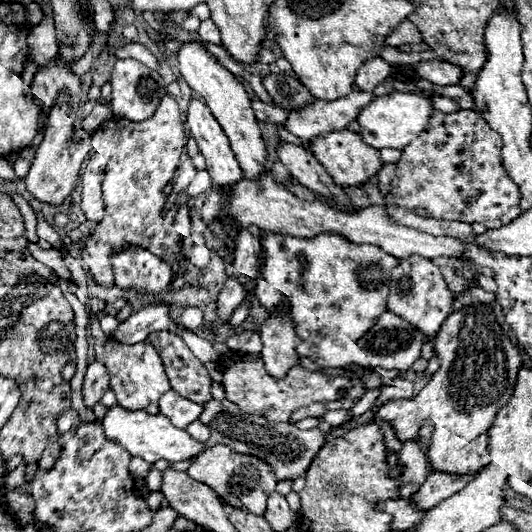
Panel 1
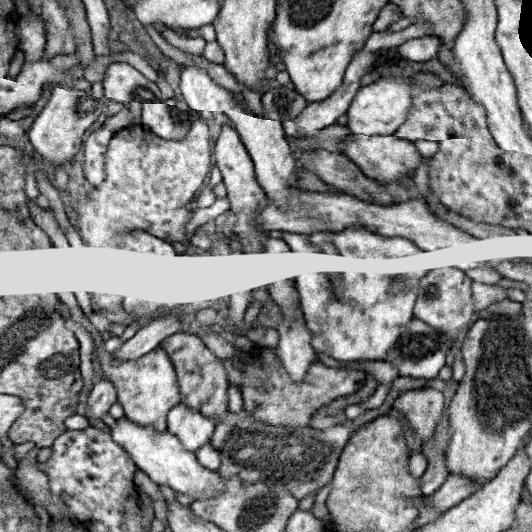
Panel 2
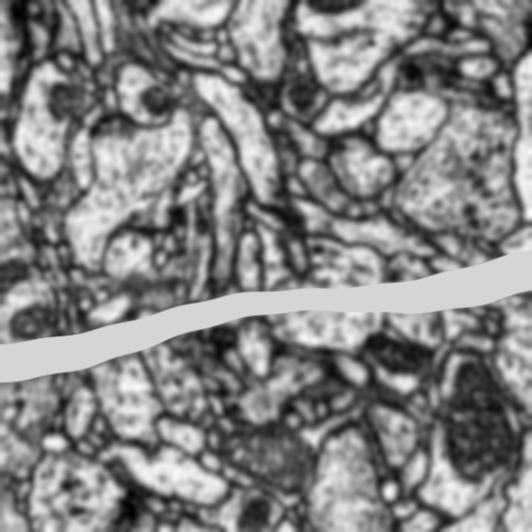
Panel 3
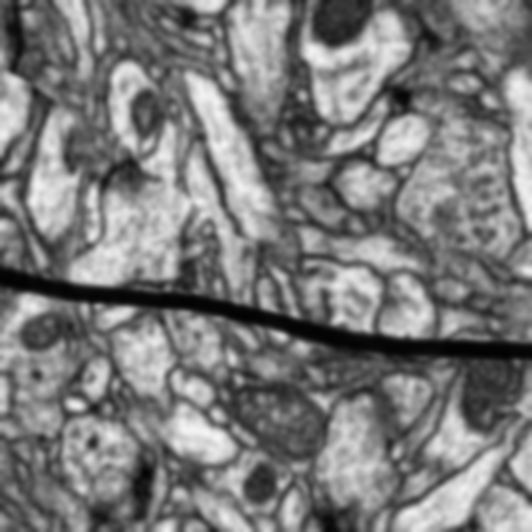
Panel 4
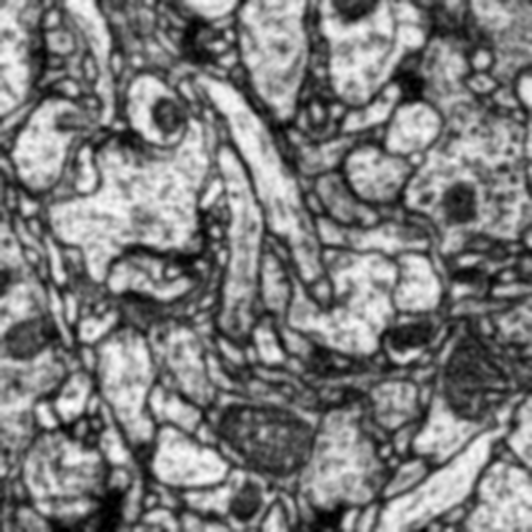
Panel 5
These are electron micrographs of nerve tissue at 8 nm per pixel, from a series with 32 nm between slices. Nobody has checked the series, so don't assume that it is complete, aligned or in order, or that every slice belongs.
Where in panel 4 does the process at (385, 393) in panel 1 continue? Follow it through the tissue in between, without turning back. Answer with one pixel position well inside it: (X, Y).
(291, 426)

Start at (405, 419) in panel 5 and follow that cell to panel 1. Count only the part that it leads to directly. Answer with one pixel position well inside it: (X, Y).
(408, 415)

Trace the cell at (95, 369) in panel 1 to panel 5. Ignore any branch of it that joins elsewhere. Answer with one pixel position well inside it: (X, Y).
(75, 392)

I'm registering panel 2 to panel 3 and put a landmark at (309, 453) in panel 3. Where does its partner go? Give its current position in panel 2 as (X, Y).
(333, 446)

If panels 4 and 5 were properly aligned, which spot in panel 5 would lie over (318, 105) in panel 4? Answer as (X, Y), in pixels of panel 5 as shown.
(335, 80)

